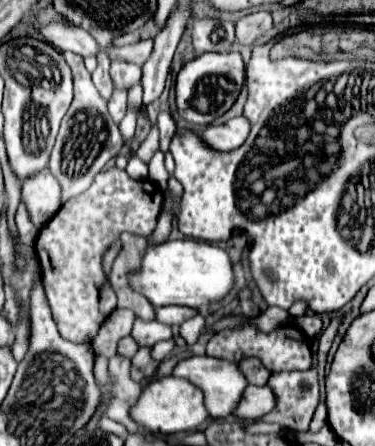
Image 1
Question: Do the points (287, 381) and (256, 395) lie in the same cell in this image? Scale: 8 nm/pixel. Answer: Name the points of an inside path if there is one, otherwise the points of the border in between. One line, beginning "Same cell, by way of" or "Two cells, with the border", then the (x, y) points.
Two cells, with the border (261, 419), (263, 418), (263, 416), (269, 415), (269, 412), (272, 412), (277, 407), (276, 392), (273, 390), (273, 387), (269, 384)

